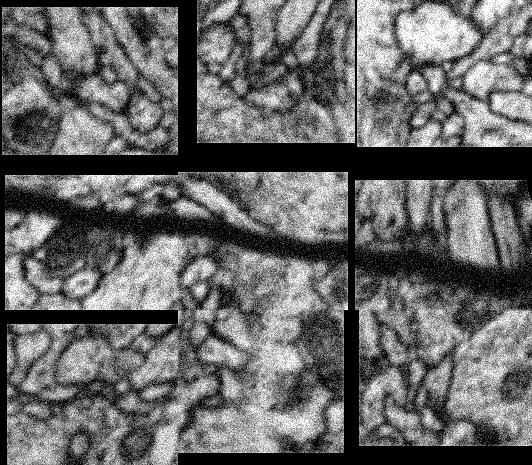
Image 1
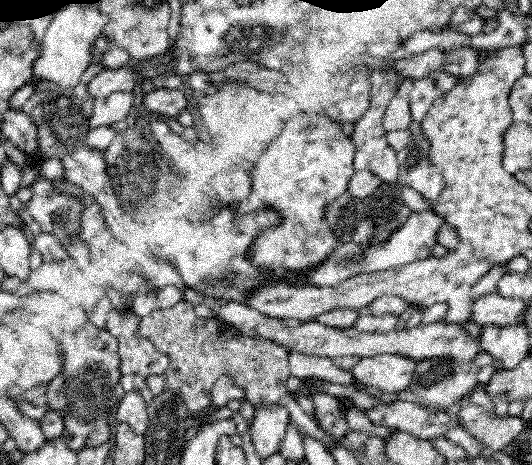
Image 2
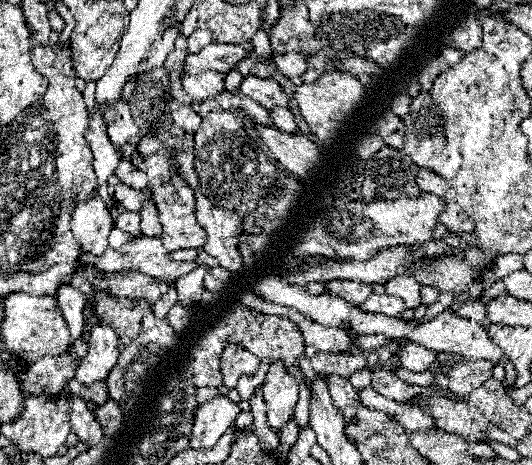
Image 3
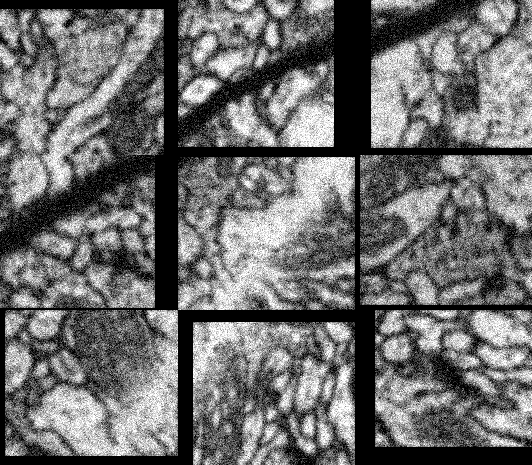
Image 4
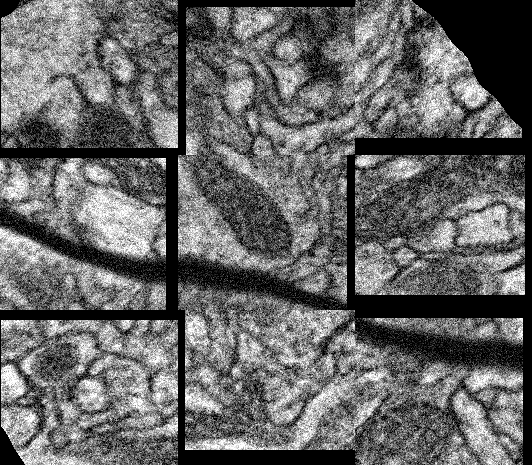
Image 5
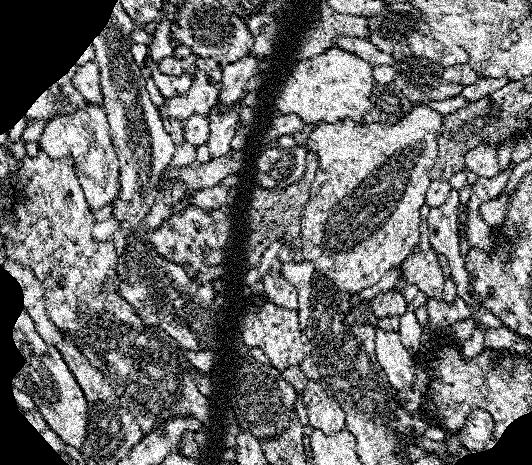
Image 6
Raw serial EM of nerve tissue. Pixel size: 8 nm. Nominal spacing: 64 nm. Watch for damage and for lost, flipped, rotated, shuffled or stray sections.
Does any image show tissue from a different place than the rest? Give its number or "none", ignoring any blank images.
none

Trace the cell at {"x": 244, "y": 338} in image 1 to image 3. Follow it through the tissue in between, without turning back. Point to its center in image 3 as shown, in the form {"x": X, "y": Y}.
{"x": 303, "y": 159}

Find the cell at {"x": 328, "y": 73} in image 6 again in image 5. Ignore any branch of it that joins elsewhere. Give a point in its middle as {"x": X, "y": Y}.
{"x": 117, "y": 227}

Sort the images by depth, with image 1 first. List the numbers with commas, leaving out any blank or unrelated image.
1, 2, 3, 4, 5, 6

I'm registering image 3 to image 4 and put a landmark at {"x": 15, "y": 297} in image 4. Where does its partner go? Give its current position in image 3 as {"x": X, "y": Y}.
{"x": 98, "y": 334}

